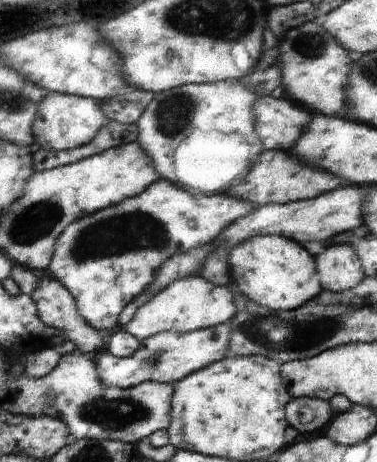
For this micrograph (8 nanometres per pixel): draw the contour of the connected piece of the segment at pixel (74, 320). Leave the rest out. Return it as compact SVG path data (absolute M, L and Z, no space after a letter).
M50 274L49 277L42 278L40 287L34 291L32 297L37 304L38 314L43 323L49 326L50 329L55 328L63 331L68 340L72 340L76 343L78 351L90 355L90 353L98 351L105 344L100 333L96 331L96 329L92 329L86 317L80 313L80 306L72 291L70 291L70 289L68 289L58 278Z

